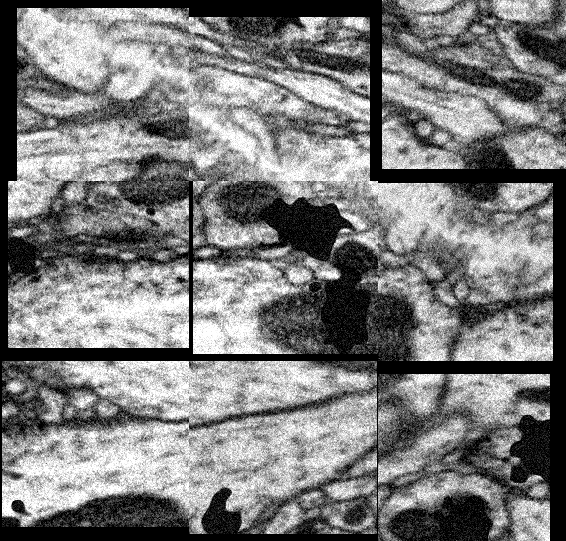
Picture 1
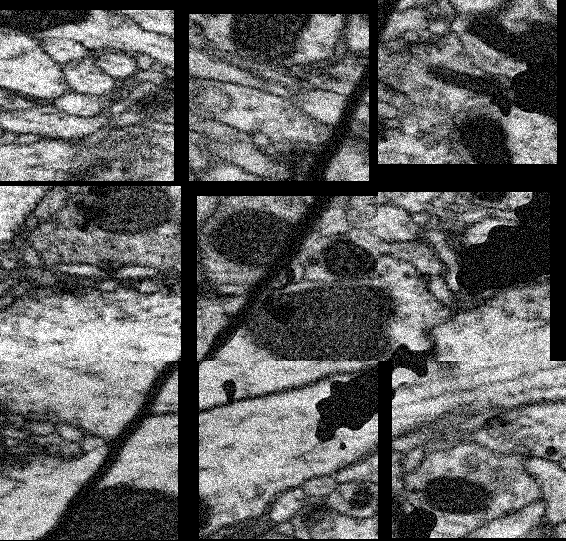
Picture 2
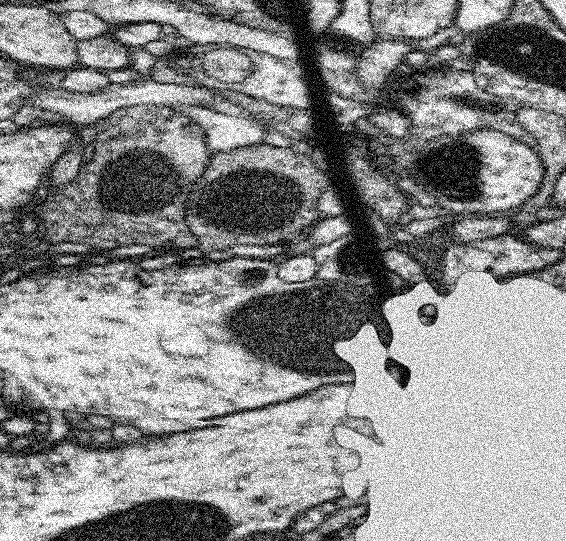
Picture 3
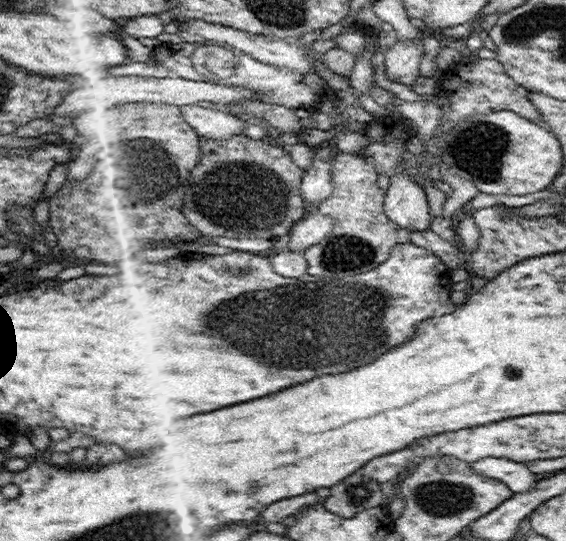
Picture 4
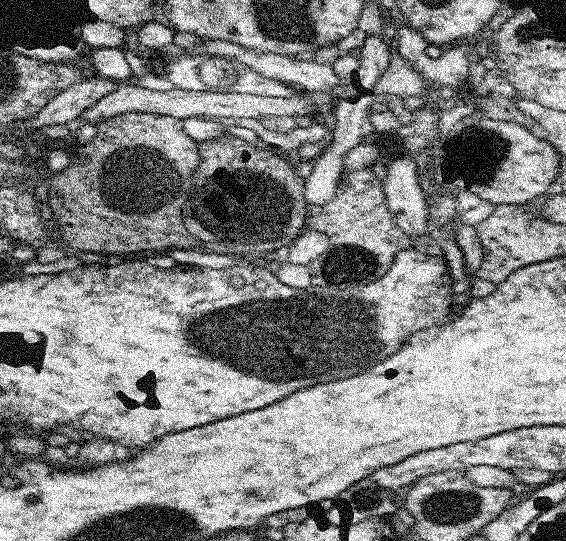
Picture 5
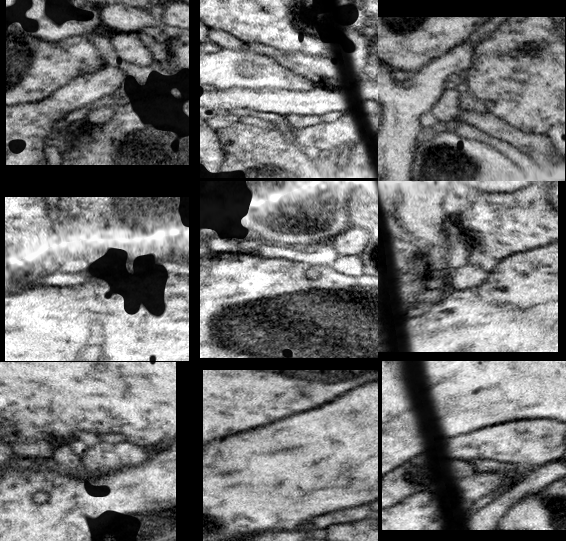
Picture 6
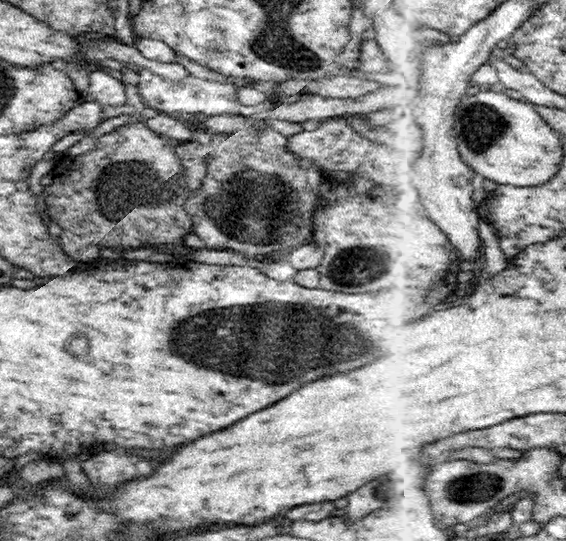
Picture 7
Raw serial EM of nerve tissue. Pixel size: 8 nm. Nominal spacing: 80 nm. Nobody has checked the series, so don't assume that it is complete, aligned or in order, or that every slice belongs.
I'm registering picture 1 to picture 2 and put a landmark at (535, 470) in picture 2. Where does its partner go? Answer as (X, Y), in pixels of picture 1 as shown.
(503, 499)

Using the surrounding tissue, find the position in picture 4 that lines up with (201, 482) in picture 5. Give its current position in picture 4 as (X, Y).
(196, 473)

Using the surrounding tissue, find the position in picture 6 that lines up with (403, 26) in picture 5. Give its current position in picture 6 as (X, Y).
(377, 31)

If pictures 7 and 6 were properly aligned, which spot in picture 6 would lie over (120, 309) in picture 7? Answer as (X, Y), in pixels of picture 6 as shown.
(135, 322)

